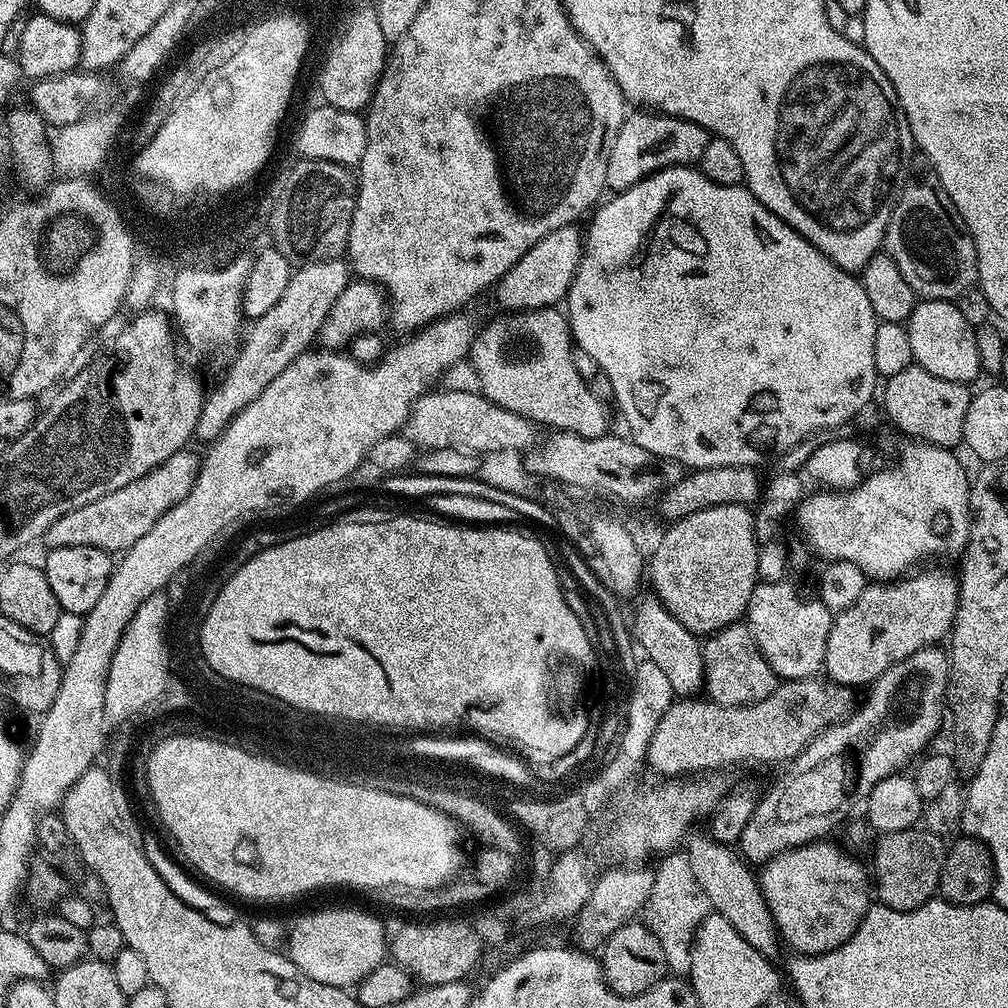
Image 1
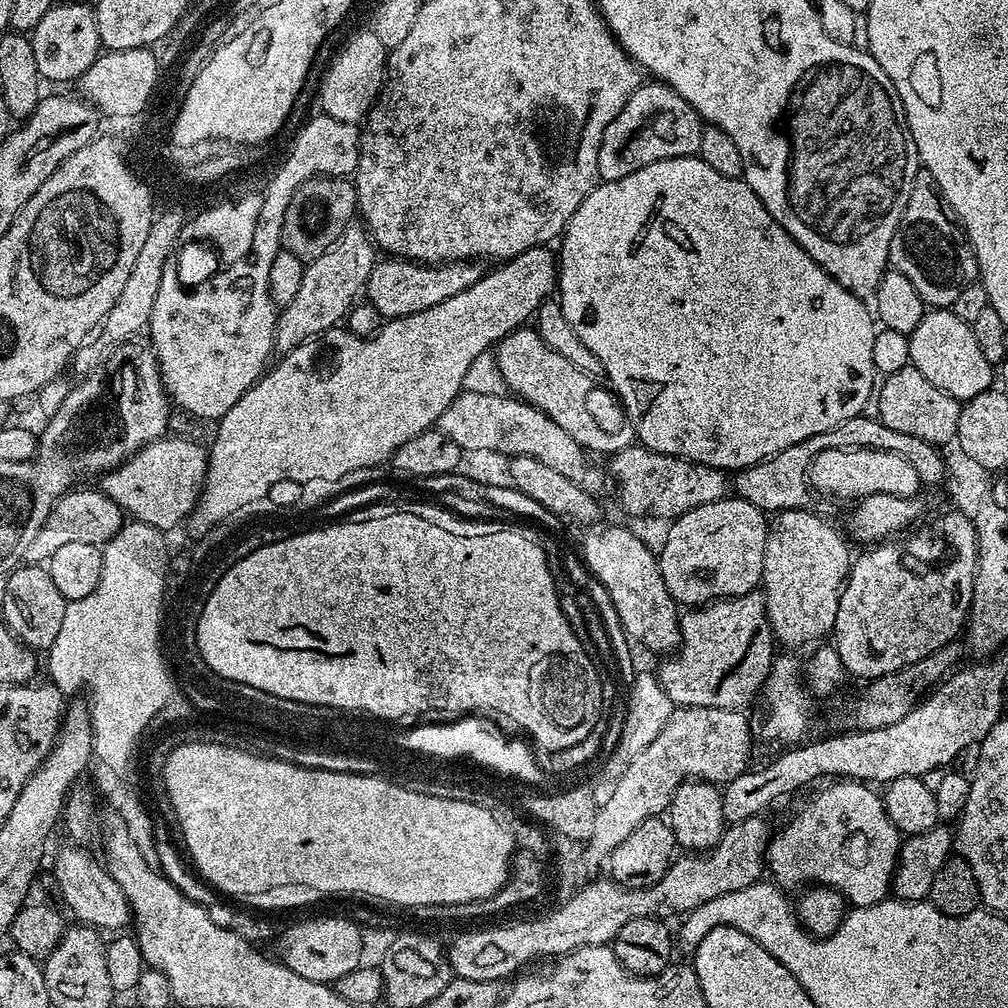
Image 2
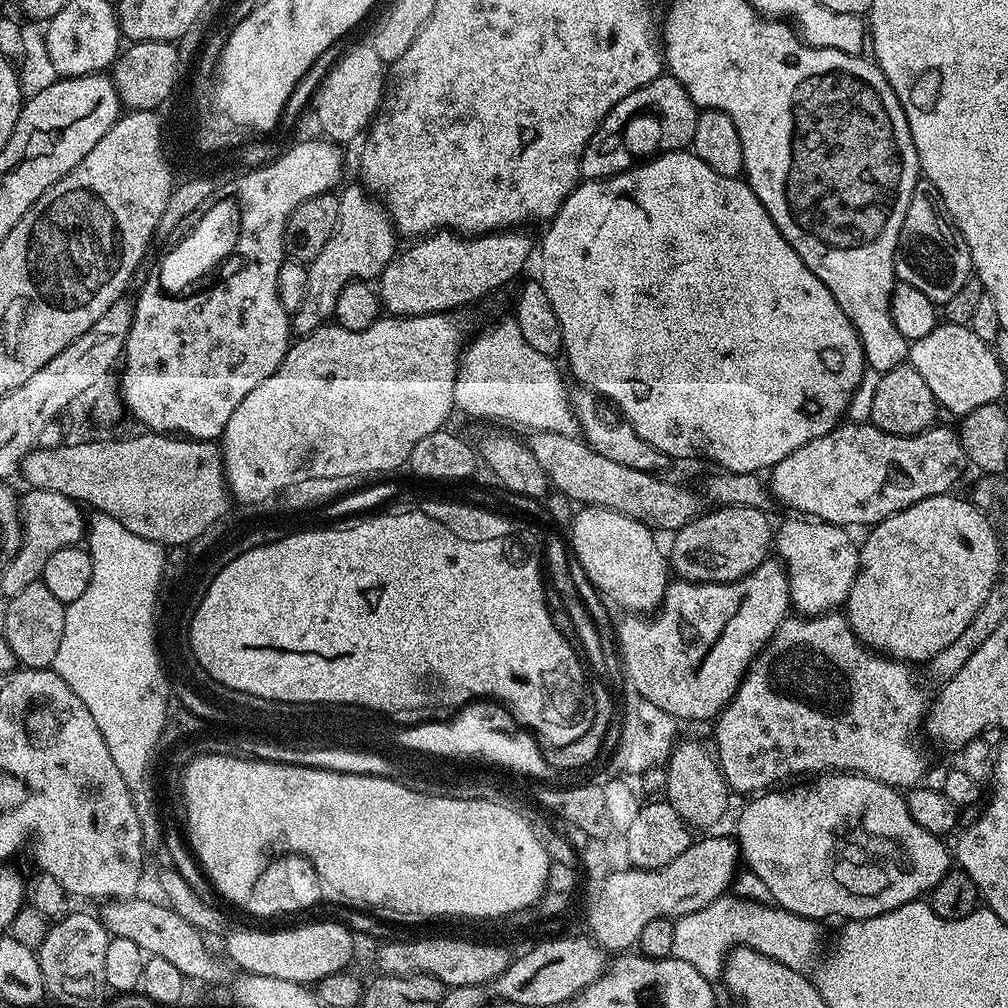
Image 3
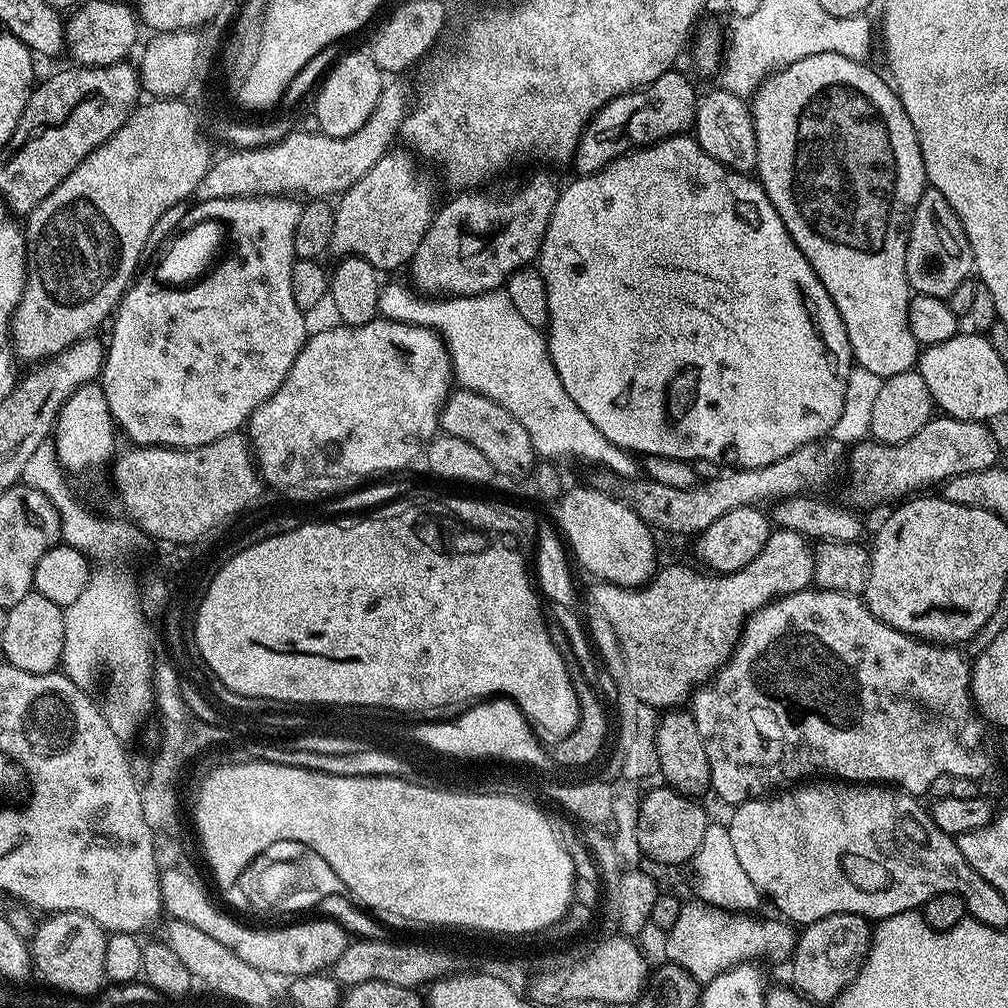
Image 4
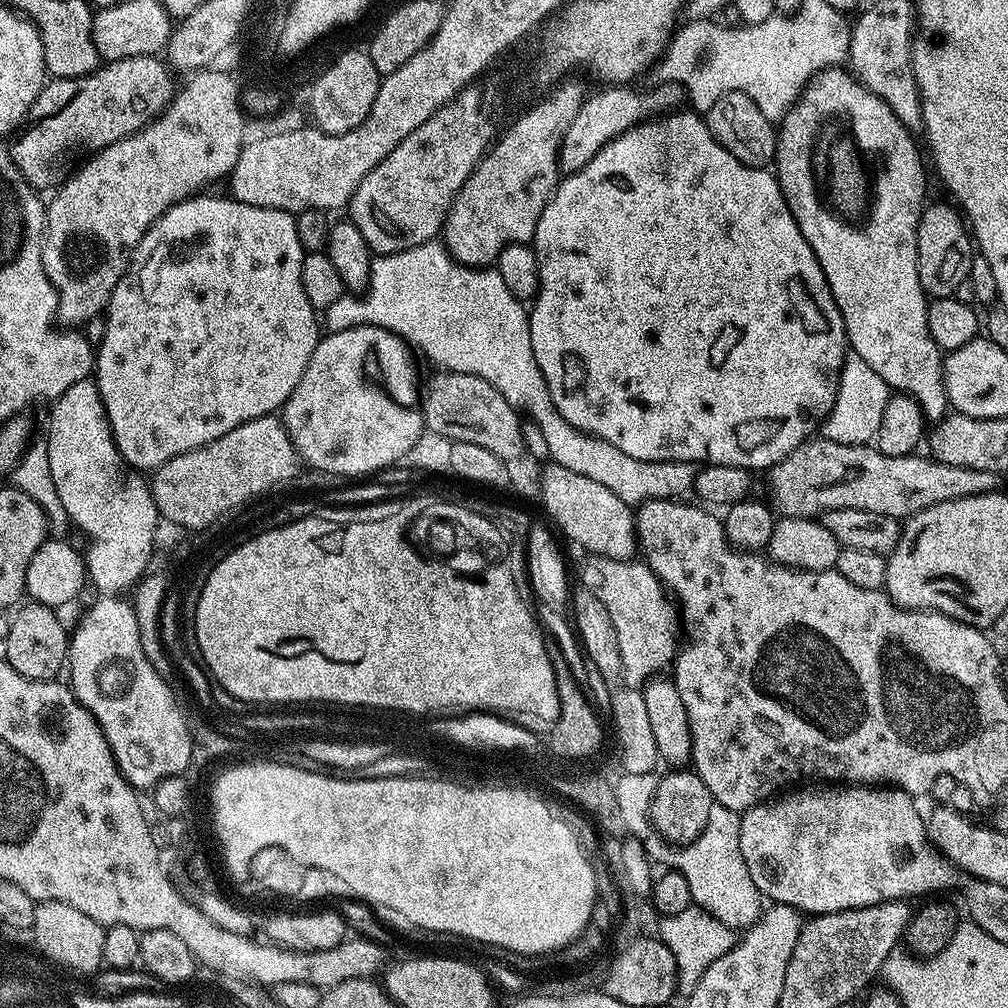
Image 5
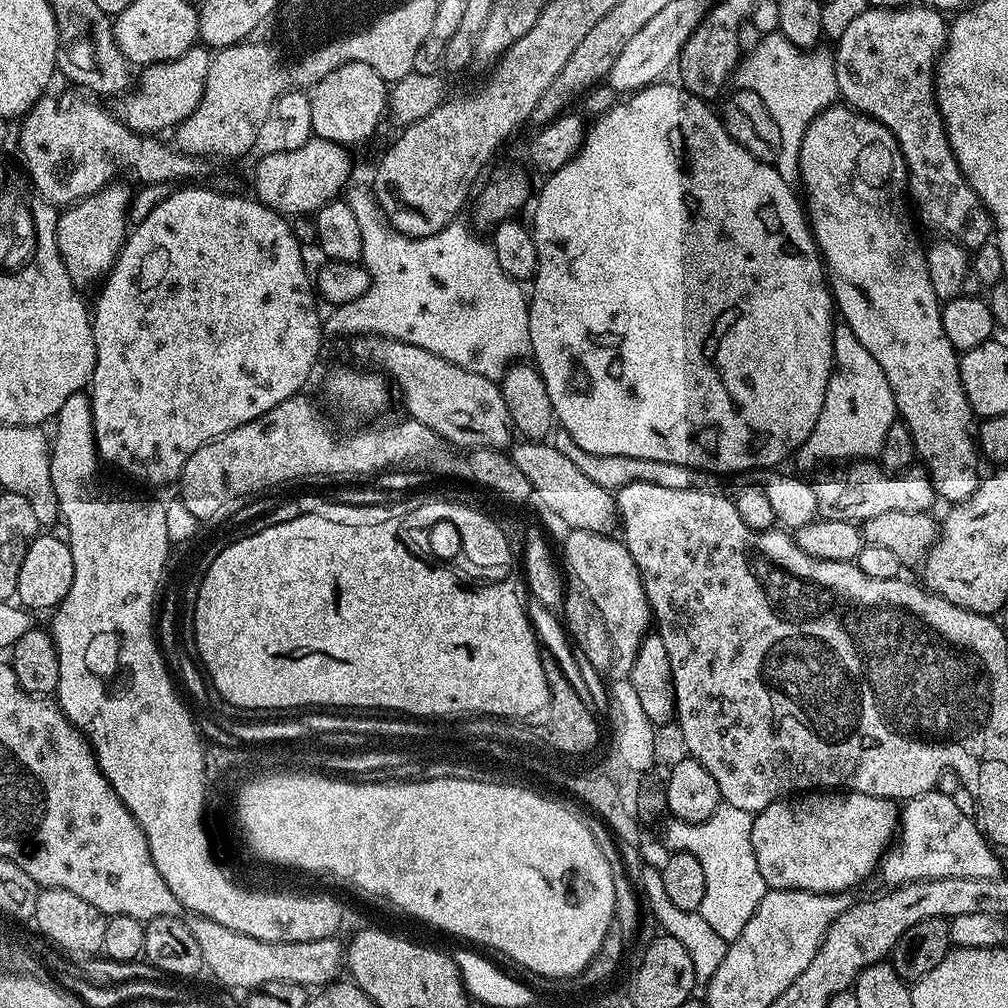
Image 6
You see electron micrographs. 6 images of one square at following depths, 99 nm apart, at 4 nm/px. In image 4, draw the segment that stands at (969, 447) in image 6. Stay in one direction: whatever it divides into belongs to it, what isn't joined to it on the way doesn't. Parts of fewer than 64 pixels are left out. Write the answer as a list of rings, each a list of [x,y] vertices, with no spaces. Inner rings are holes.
[[[814,54],[810,58],[796,60],[772,73],[761,82],[759,88],[750,97],[754,134],[758,142],[758,158],[756,159],[755,175],[766,190],[774,210],[782,218],[790,238],[802,250],[806,262],[818,274],[822,286],[826,286],[826,294],[834,302],[842,322],[846,326],[846,334],[850,338],[852,359],[859,367],[870,370],[870,374],[878,374],[881,378],[911,372],[917,367],[918,357],[922,351],[921,345],[916,343],[914,334],[910,332],[908,321],[908,302],[910,289],[906,278],[906,242],[908,241],[908,226],[912,212],[916,209],[918,198],[922,198],[928,184],[928,176],[924,172],[922,150],[918,146],[918,138],[906,110],[902,106],[900,97],[893,85],[884,80],[869,65],[862,60],[851,60],[842,54]]]

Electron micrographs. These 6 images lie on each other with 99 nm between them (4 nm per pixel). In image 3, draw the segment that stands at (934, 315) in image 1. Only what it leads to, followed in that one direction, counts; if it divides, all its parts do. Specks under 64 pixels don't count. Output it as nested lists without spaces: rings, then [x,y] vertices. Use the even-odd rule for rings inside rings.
[[[937,323],[926,338],[911,341],[907,363],[926,378],[926,386],[930,386],[937,405],[943,411],[945,408],[953,412],[956,418],[963,418],[976,407],[997,403],[1004,392],[1006,370],[996,360],[991,344],[982,342],[967,324]]]

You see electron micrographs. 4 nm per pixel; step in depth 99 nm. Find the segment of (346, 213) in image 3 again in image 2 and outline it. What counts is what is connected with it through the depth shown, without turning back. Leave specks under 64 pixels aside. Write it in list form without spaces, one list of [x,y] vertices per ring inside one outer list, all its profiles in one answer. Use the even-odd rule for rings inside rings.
[[[359,223],[349,224],[326,254],[322,254],[305,267],[302,286],[294,302],[279,309],[276,317],[275,351],[280,354],[289,352],[305,340],[314,340],[323,332],[337,327],[357,303],[356,295],[365,291],[370,270],[377,262],[378,252],[370,243],[367,231]]]

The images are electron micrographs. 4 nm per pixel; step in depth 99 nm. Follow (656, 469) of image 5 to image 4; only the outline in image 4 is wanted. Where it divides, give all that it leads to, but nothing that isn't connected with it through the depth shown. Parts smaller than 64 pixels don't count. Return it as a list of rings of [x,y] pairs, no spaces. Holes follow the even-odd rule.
[[[385,283],[381,287],[379,315],[383,319],[403,324],[422,324],[437,332],[448,348],[455,383],[461,389],[468,389],[492,399],[509,411],[526,428],[529,442],[537,457],[547,458],[552,462],[560,462],[560,459],[581,460],[584,464],[597,464],[616,476],[632,476],[636,470],[638,472],[637,459],[618,445],[612,444],[610,438],[606,438],[606,434],[602,434],[598,426],[594,426],[594,422],[590,422],[590,418],[586,418],[586,414],[578,410],[574,398],[566,394],[566,386],[562,386],[562,378],[558,378],[558,370],[554,370],[554,362],[548,353],[545,333],[530,326],[518,311],[514,310],[514,305],[504,290],[482,292],[477,296],[429,298],[405,284]]]

